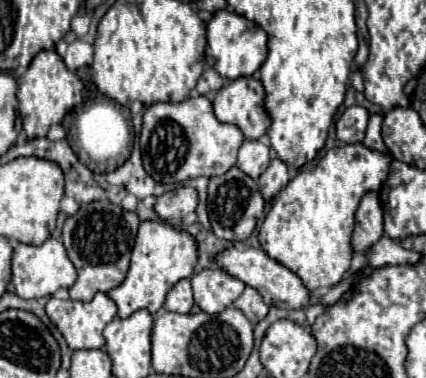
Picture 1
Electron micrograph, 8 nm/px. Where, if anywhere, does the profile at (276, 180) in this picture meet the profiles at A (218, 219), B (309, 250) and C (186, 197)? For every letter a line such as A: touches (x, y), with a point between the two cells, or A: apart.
A: touches (260, 190)
B: touches (283, 187)
C: apart

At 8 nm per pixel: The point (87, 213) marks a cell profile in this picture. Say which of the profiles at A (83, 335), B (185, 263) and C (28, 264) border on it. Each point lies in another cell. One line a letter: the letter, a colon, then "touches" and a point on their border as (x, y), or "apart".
A: touches (86, 301)
B: touches (129, 260)
C: touches (70, 261)

